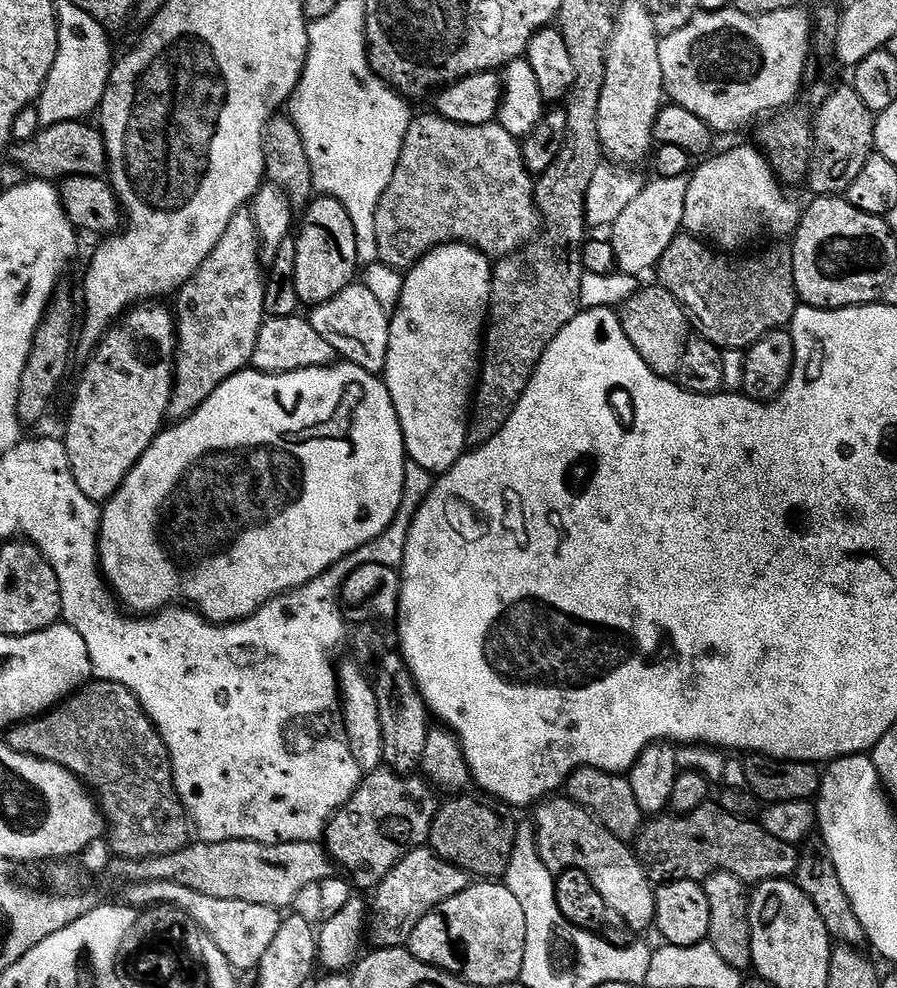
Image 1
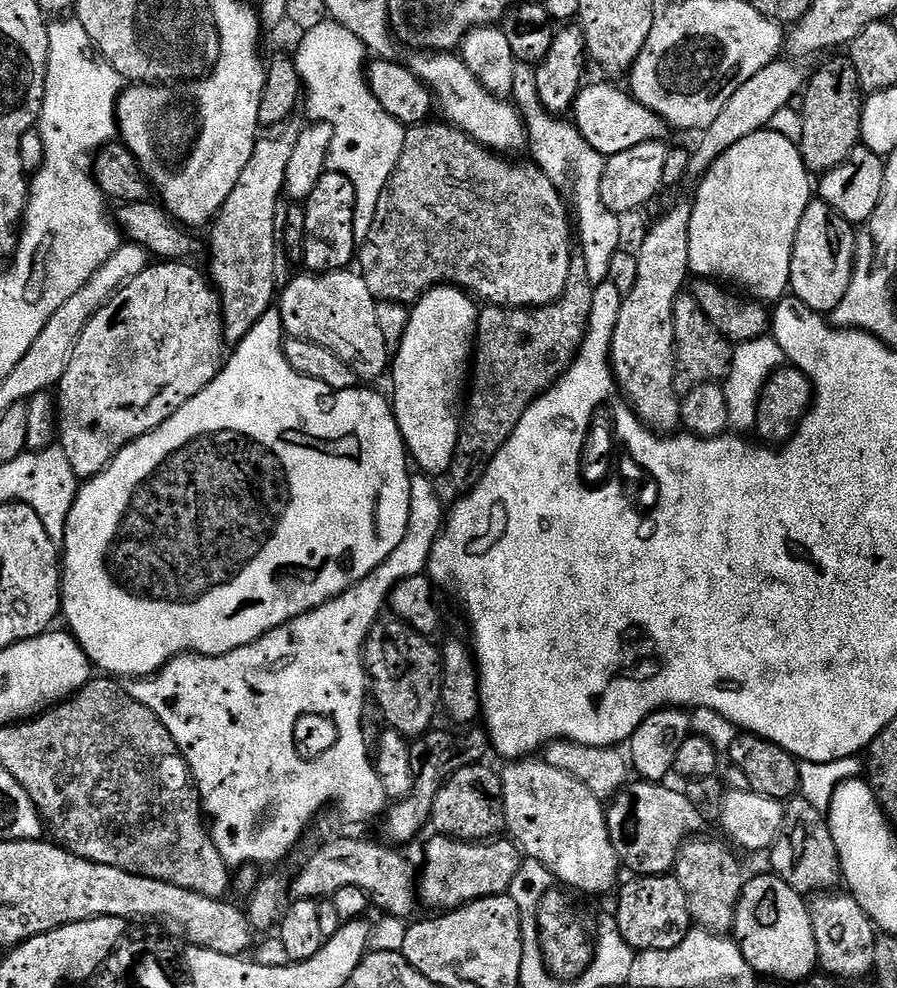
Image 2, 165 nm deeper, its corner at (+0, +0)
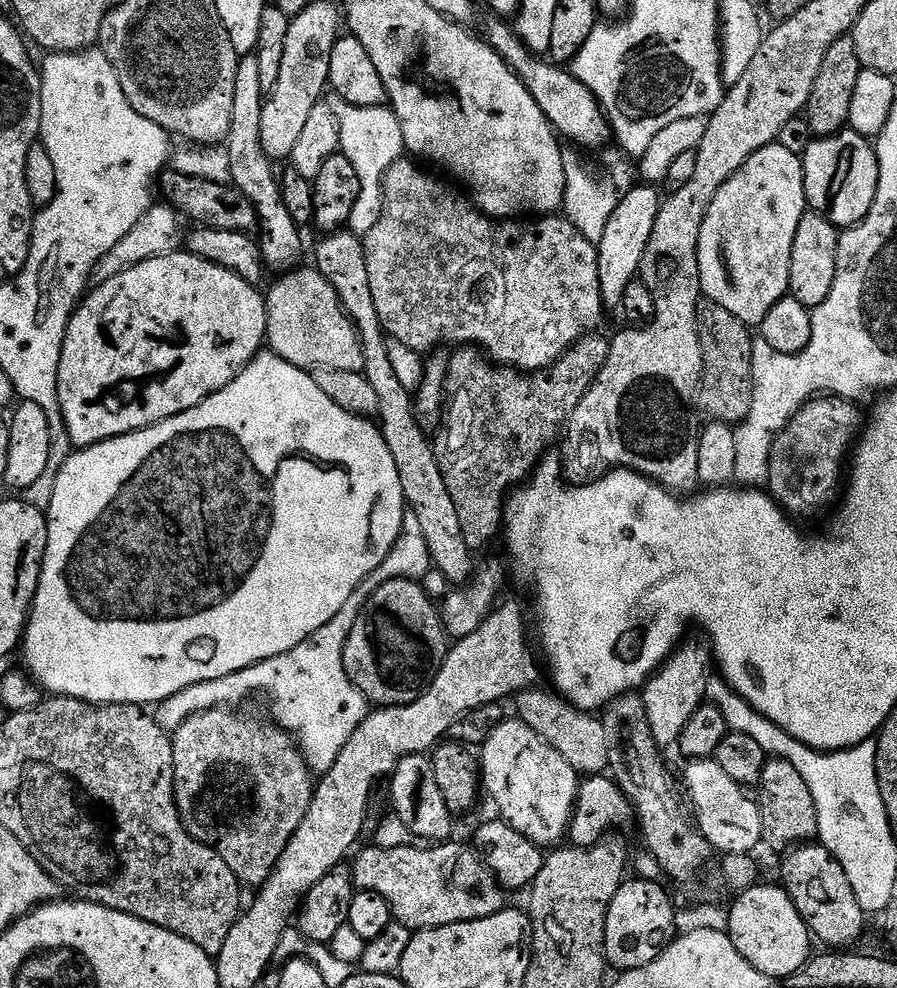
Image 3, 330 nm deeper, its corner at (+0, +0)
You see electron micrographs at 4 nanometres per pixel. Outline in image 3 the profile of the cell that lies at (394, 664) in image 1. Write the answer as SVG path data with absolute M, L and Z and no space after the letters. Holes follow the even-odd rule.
M391 580L378 586L346 638L344 669L348 681L376 708L413 704L449 650L450 637L444 631L441 609L432 605L424 586L414 580Z

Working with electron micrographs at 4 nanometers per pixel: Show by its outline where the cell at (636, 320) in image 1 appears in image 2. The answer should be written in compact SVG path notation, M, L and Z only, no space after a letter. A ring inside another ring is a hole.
M682 294L674 302L674 338L676 339L676 377L674 386L677 393L694 390L700 384L723 381L732 365L733 345L702 314L696 297Z

